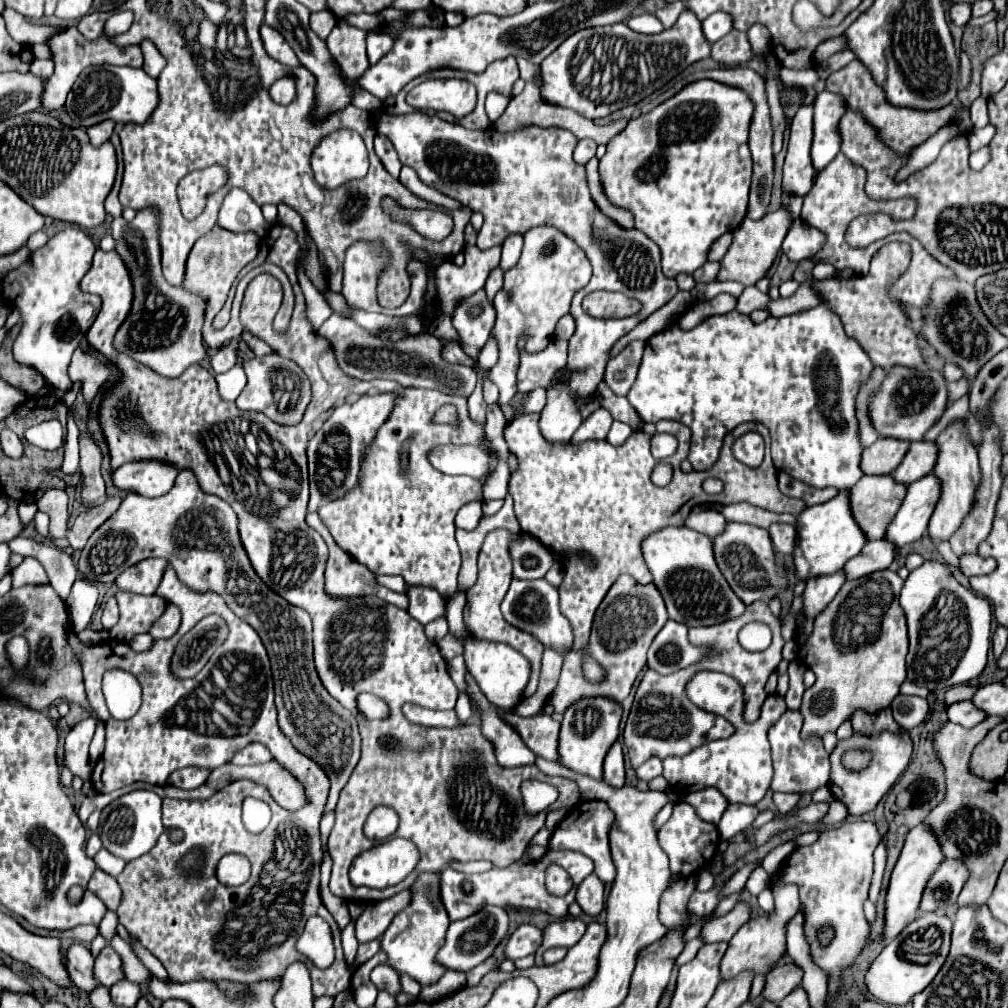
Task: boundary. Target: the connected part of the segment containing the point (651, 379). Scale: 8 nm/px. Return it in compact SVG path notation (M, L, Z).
M819 304L811 310L805 312L797 312L791 316L769 316L765 322L755 324L747 314L741 314L737 310L731 310L727 314L717 314L717 316L709 316L705 318L701 324L697 324L691 330L683 330L675 324L671 324L667 330L651 336L647 340L645 352L643 352L643 360L641 360L641 368L639 368L639 376L629 392L629 402L631 406L637 410L637 414L643 418L643 422L659 422L657 418L669 418L673 422L685 424L687 428L691 428L693 438L691 438L691 452L689 452L689 462L693 464L693 470L709 470L721 450L723 438L725 434L729 434L735 426L739 426L741 422L761 422L769 428L771 432L771 456L773 456L773 464L777 470L783 470L787 474L791 474L793 478L815 486L815 488L827 488L833 486L837 490L843 488L851 488L859 482L859 478L863 476L861 472L861 454L863 454L863 446L859 440L859 422L857 422L857 412L855 412L855 400L859 394L859 388L863 382L869 380L871 372L873 372L873 362L867 356L867 352L861 348L861 344L857 344L855 338L851 338L841 324L841 318L831 312L831 308L825 308L825 304Z

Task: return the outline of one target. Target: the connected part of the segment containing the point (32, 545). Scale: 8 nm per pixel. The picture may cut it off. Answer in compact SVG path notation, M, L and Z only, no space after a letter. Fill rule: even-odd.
M25 536L13 538L9 542L9 548L15 554L37 558L45 566L53 590L59 594L61 600L67 600L67 596L71 592L71 586L77 578L77 568L73 564L71 556L57 550L53 544L43 544L43 542L25 538Z

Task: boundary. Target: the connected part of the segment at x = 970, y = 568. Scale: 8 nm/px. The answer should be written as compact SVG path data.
M963 556L961 558L961 570L967 578L971 576L987 576L997 568L997 562L993 558L981 558L981 556Z

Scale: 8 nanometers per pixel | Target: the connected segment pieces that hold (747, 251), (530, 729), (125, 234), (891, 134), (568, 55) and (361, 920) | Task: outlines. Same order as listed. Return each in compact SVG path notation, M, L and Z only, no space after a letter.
M779 208L777 212L765 214L761 220L749 220L745 218L743 224L733 230L733 244L729 248L729 252L725 254L725 258L721 260L721 272L719 272L719 280L735 280L741 282L743 286L751 286L755 284L759 278L765 276L765 272L769 270L769 266L773 264L775 256L781 250L781 242L791 226L791 216L785 208Z
M499 712L499 716L519 732L523 742L533 752L537 752L545 760L555 760L557 758L559 722L555 722L551 716L539 714L539 716L523 718L523 716L517 716L513 712Z
M152 207L137 210L137 216L131 222L123 224L115 224L113 220L111 236L117 240L115 250L133 272L133 288L137 292L137 300L133 302L133 312L129 314L129 320L125 320L125 324L117 330L117 350L133 356L137 362L153 368L163 376L179 376L191 364L201 364L205 356L209 358L213 372L231 370L239 358L237 342L229 342L213 354L205 352L201 328L205 320L207 300L203 296L187 292L185 288L171 286L163 278L158 210Z
M853 60L845 68L833 72L827 78L825 86L827 86L829 92L841 92L841 96L845 96L851 110L861 110L865 114L865 118L881 132L881 140L887 142L887 146L891 146L897 154L905 154L907 150L923 144L943 124L947 124L953 118L953 114L957 112L957 108L951 106L951 104L943 106L943 108L937 108L937 110L899 108L899 106L889 104L889 100L885 96L885 90L873 80L873 74L859 60Z
M687 8L671 30L655 36L635 34L625 24L587 28L569 36L553 56L543 60L543 98L549 104L571 108L591 120L605 118L615 110L641 102L679 76L687 66L709 56L711 44L703 34L701 20Z
M403 890L403 892L395 894L393 898L387 898L381 902L371 902L369 906L365 906L363 914L355 922L357 940L361 944L365 944L365 942L379 938L381 932L385 932L387 926L391 924L391 920L397 916L397 912L401 912L409 906L411 896L413 896L411 890Z

